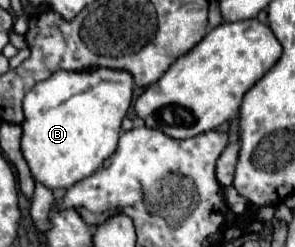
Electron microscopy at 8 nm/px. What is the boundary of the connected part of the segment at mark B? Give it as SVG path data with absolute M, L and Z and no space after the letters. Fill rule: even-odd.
M97 68L91 72L65 72L59 70L47 80L37 82L23 100L25 120L21 122L21 150L29 164L35 182L49 190L71 188L77 180L91 176L103 162L117 150L117 140L121 136L121 120L125 118L133 98L133 76L123 70Z

